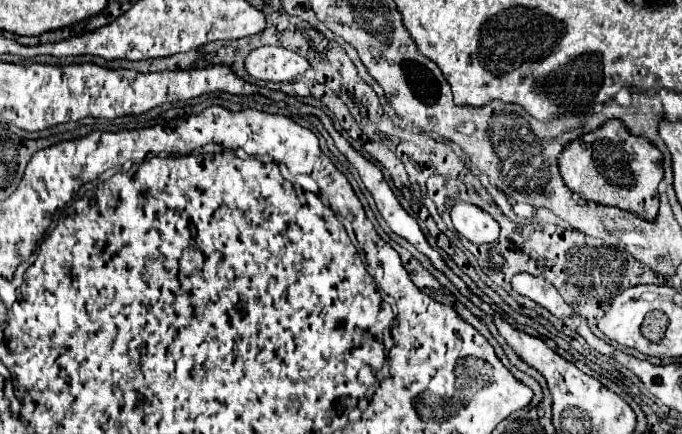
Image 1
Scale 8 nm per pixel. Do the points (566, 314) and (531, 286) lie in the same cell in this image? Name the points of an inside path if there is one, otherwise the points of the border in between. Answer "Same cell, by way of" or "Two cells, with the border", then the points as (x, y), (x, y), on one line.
Same cell, by way of (549, 301)

